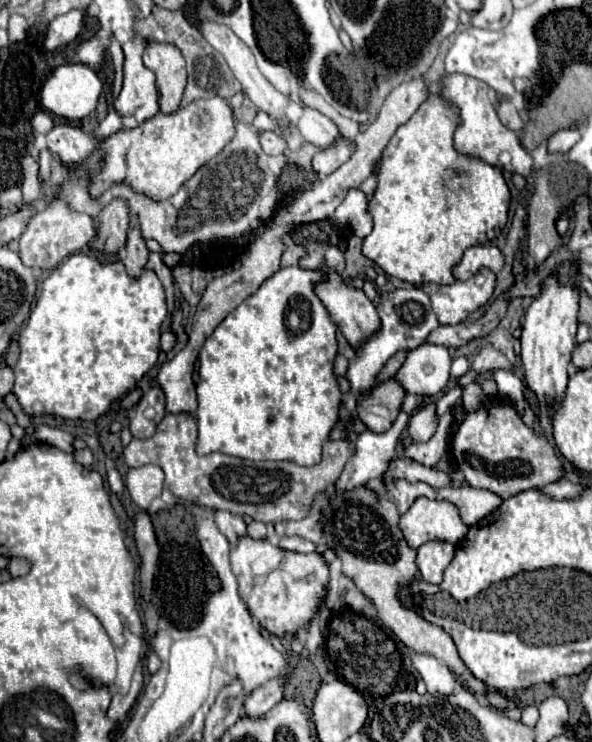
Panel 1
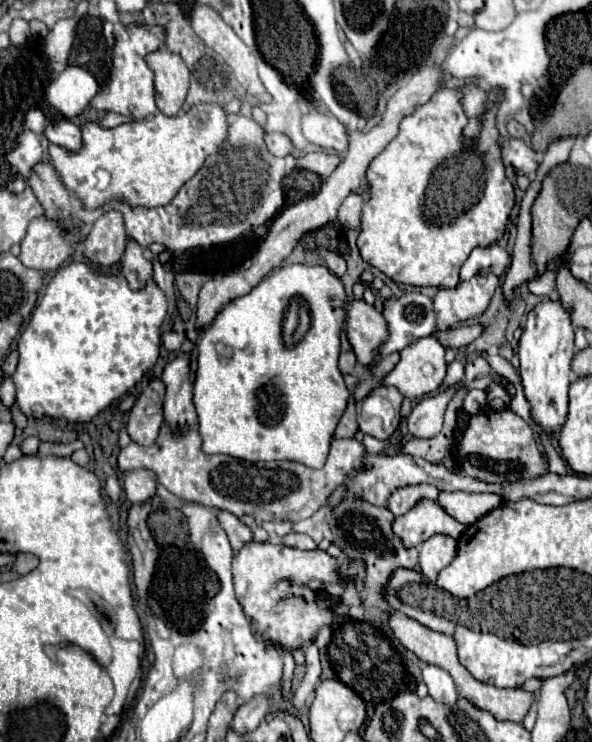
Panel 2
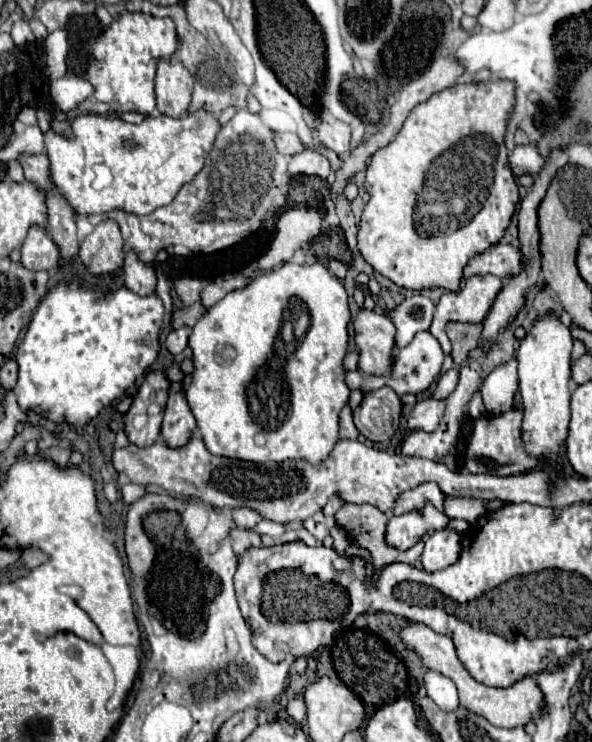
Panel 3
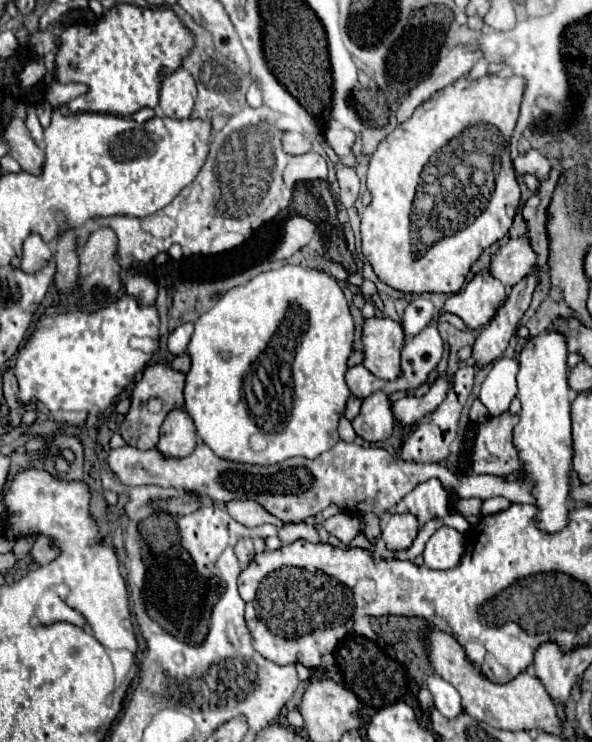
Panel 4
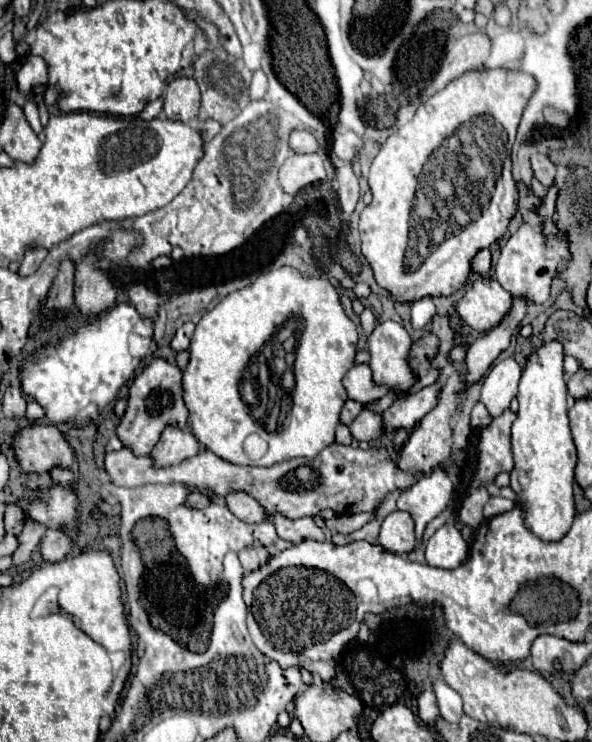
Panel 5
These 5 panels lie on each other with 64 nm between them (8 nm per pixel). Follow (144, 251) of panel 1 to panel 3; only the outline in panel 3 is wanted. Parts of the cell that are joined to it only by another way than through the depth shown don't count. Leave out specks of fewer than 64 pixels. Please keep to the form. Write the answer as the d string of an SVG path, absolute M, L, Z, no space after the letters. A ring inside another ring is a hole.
M128 252L126 260L124 260L122 278L124 278L126 288L140 296L148 296L148 292L156 290L156 274L154 274L152 266L144 264L134 252Z

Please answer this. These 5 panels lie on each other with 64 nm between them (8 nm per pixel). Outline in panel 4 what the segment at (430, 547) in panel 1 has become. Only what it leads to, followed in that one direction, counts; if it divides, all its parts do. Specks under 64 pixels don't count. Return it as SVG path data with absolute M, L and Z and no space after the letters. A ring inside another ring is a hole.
M440 526L426 542L422 556L428 568L454 568L456 564L460 564L460 556L464 556L464 536L450 526Z

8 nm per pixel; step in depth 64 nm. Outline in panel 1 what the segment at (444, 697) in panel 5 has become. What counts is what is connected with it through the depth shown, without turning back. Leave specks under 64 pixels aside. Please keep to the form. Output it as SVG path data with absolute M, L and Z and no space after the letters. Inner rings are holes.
M412 654L412 662L418 668L418 672L422 674L428 686L428 692L432 696L452 696L456 688L456 680L452 672L440 660L426 656L426 654Z

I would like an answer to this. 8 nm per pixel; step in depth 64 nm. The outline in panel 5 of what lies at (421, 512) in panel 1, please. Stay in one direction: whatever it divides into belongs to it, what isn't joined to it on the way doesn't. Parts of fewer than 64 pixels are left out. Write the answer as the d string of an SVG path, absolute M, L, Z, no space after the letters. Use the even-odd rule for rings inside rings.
M396 510L382 520L378 544L390 554L408 554L414 550L414 524L408 512Z

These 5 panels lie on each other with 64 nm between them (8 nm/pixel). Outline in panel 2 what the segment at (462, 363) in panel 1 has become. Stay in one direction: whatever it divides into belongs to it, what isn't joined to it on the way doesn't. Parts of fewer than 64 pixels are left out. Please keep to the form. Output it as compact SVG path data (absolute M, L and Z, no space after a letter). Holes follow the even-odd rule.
M454 360L454 362L448 366L448 372L446 372L446 378L444 378L442 388L444 388L444 390L446 390L446 388L452 388L452 386L456 386L462 378L464 378L464 366L462 366L462 362Z

